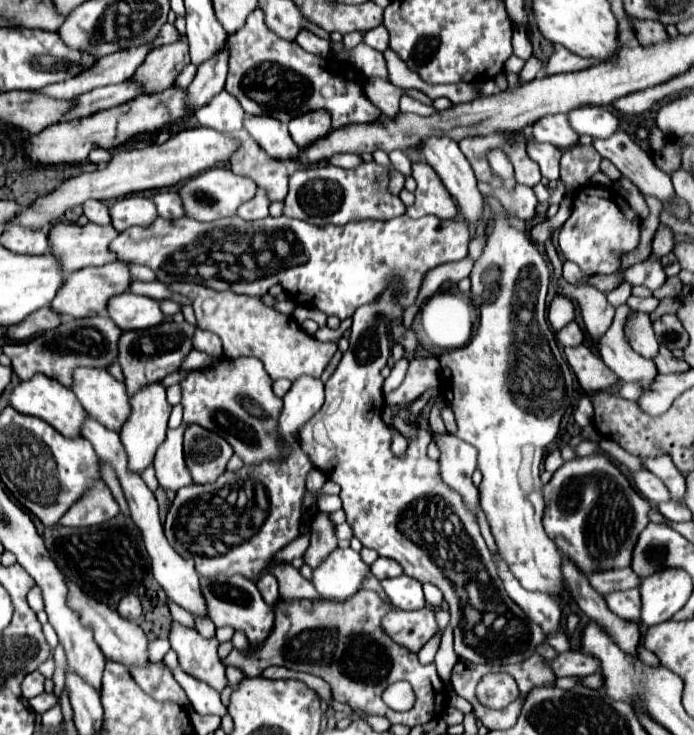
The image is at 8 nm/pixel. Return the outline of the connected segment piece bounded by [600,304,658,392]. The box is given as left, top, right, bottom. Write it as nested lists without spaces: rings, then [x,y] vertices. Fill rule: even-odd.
[[[626,304],[616,310],[612,326],[600,338],[600,358],[622,382],[636,382],[642,392],[650,392],[658,370],[652,360],[636,354],[632,346],[624,340],[624,324],[630,314],[632,310]]]

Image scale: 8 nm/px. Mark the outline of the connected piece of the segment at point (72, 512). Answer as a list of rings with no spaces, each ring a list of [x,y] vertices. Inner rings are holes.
[[[98,478],[80,498],[80,502],[74,502],[74,506],[60,518],[62,526],[94,526],[100,522],[106,522],[114,518],[120,512],[118,502],[114,500],[110,488],[104,484],[102,478]]]

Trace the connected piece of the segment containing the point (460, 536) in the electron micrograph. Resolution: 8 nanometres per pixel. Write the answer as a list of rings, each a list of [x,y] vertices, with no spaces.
[[[386,290],[376,302],[354,312],[350,348],[326,382],[324,406],[300,428],[300,446],[314,468],[342,488],[342,508],[354,536],[366,548],[396,560],[408,576],[442,590],[450,606],[458,658],[496,666],[522,662],[544,642],[544,634],[516,602],[510,604],[476,518],[464,510],[460,494],[442,484],[438,462],[426,456],[432,434],[417,428],[416,440],[410,442],[406,458],[396,458],[388,448],[390,434],[382,422],[384,378],[380,370],[386,366],[392,348],[390,326],[404,314],[394,302],[394,292],[398,290]]]

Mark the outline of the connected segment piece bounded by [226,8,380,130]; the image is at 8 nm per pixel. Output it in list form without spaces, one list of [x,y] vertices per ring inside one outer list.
[[[260,8],[248,16],[242,30],[228,38],[228,48],[226,92],[238,98],[246,114],[272,116],[286,124],[300,114],[326,108],[332,114],[334,130],[346,124],[374,122],[380,116],[380,108],[376,108],[364,92],[362,76],[356,74],[348,62],[308,54],[296,42],[276,36],[264,24]]]

